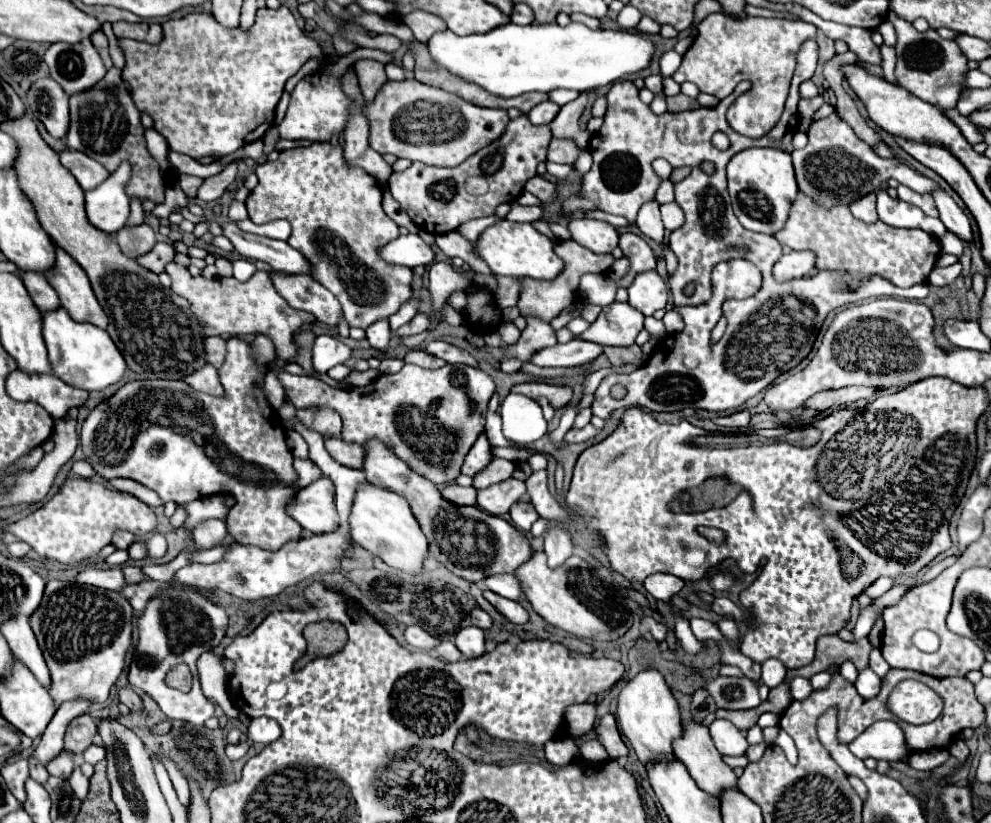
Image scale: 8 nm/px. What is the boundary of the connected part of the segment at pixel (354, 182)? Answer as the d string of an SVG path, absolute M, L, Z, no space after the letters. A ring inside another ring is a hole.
M313 142L311 146L307 148L291 148L291 150L283 150L279 152L279 158L275 162L265 162L265 164L259 164L257 170L255 170L257 178L259 178L259 184L257 188L249 194L247 198L247 210L249 210L249 218L255 222L255 224L265 224L265 222L271 222L275 218L285 218L289 224L291 224L291 236L289 236L289 246L293 246L295 250L299 250L309 262L315 262L315 270L319 270L319 274L315 274L315 280L319 280L343 306L343 312L345 312L345 318L349 322L349 326L357 326L357 328L367 328L369 324L381 320L381 318L389 318L391 314L395 314L399 310L399 306L403 302L407 302L411 298L411 280L413 280L413 272L405 266L391 266L387 262L383 262L379 258L379 254L375 254L375 250L383 244L387 244L389 240L395 240L399 236L399 226L383 212L381 208L381 190L377 186L377 182L365 174L363 170L355 170L355 168L347 168L343 166L343 150L341 146L331 146L329 142Z

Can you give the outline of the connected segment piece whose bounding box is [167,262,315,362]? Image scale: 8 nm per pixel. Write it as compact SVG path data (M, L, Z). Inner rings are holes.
M175 262L167 264L167 274L173 280L173 290L187 298L195 310L195 316L205 324L205 336L237 336L237 334L267 334L275 342L275 350L279 358L285 362L291 362L297 356L297 344L295 344L295 332L301 330L301 326L311 324L315 320L313 314L295 310L287 304L285 298L277 294L277 290L271 286L267 272L255 272L247 282L239 282L235 278L203 278L197 276L189 284L187 268L179 266Z

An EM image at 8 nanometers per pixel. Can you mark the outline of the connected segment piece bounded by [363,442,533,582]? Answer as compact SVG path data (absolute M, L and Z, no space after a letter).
M371 442L371 446L367 446L365 452L367 462L363 472L367 474L367 480L373 486L391 490L411 502L411 508L415 510L415 516L419 518L423 532L427 534L431 554L453 574L469 582L481 582L493 574L513 574L519 566L531 560L533 550L529 540L507 520L491 516L489 512L477 506L455 506L447 502L433 482L415 474L407 464L403 464L403 460L395 458L391 450L383 450L379 442Z

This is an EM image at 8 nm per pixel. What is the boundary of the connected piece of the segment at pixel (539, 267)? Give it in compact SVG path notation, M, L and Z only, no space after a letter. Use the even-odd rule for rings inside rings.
M497 220L493 226L487 226L481 236L477 238L475 252L481 260L487 262L493 274L513 276L513 278L537 278L537 280L551 280L563 268L563 260L553 252L553 242L539 234L531 224Z

